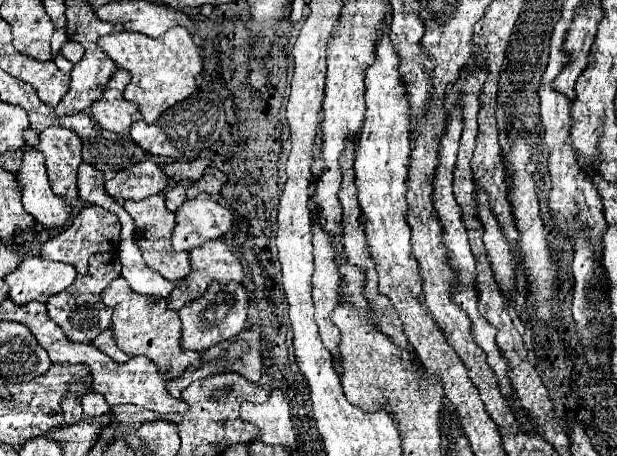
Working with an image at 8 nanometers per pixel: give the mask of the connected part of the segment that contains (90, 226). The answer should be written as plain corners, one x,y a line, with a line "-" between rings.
88,205
84,207
70,223
70,227
62,229
58,235
54,235
52,239
48,239
42,247
40,247
40,257
42,259
50,259
50,261
62,261
62,263
70,263
78,273
86,273
88,271
88,259
94,253
102,253
102,251
116,251
118,249
118,235
120,235
120,223
118,217
104,211
98,205

